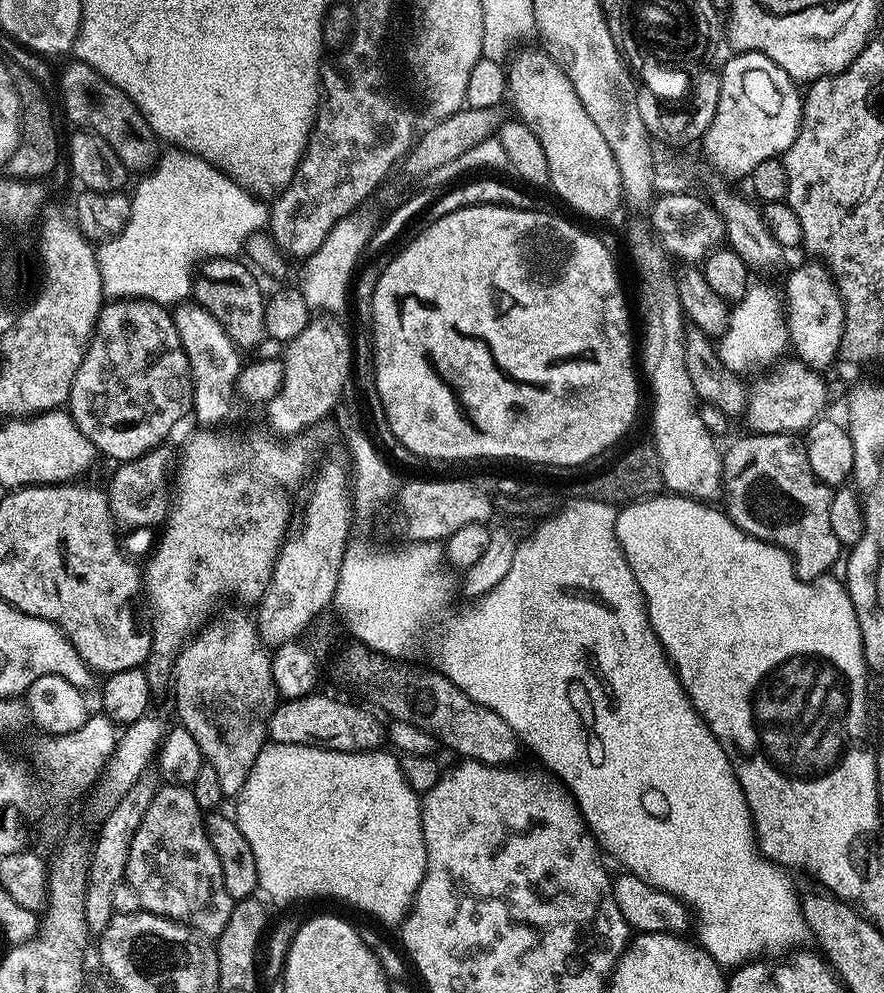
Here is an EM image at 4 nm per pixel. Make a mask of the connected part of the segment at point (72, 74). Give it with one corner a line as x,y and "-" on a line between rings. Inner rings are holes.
71,63
65,66
60,76
60,96
64,99
65,114
76,126
83,126
106,138
114,154
122,158
128,169
151,169
158,159
158,137
133,100
117,84
110,82
89,64

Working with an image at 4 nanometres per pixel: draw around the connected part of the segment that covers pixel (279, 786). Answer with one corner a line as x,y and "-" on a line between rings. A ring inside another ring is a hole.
265,743
258,754
254,766
250,770
250,778
246,778
246,786
242,786
240,795
235,797
236,825
246,834
246,842
250,842
250,850
254,850
254,862
258,865
259,891
265,892
276,904
292,904
295,900
304,900
307,896
333,896
336,900
345,900
364,912
369,912
376,920
384,924
399,925
412,906
418,886
424,877
428,865
426,858
426,842
422,834
422,814
420,813
421,797
406,782
400,769
400,760
391,751
373,750
370,752
339,752
327,746
315,744
274,744

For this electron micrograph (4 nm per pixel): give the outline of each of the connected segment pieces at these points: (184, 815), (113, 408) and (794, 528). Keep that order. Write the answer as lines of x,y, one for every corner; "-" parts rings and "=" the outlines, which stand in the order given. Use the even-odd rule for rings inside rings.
164,786
153,795
150,806
146,810
146,814
142,818
142,822
138,826
138,830
134,834
134,838
130,842
130,858
126,862
126,884
132,887
134,895
140,899
139,907
145,912
154,915
165,916
179,924
184,924
193,928
194,931
200,932
202,937
215,938
222,934
222,930
226,930
226,922
230,922
230,914
232,913
233,901
230,893
226,890
226,882
222,882
222,866
218,862
218,854
214,854
214,846
210,846
210,838
204,829
205,813
198,806
198,802
194,802
194,794
191,787
188,786
=
118,300
108,302
100,309
96,330
88,341
82,366
72,383
66,405
73,422
90,438
101,457
109,456
115,462
138,459
152,448
163,445
176,423
193,411
191,370
186,352
175,329
173,313
165,305
150,300
=
747,434
736,440
723,453
724,482
723,495
728,498
726,515
746,534
757,536
776,547
784,549
792,557
796,575
801,580
816,580
820,576
831,573
835,559
842,551
838,538
834,538
834,530
830,530
830,502
833,489
817,480
808,468
808,460
791,435
762,436

